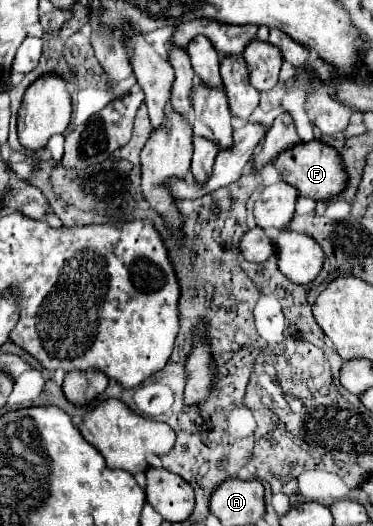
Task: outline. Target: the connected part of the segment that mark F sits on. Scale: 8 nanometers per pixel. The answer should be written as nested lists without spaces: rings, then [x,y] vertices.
[[[317,139],[295,145],[295,149],[291,149],[291,153],[283,153],[283,157],[279,157],[279,161],[275,161],[275,167],[279,169],[283,181],[287,181],[289,185],[295,185],[299,189],[301,197],[309,197],[315,201],[327,201],[327,199],[337,197],[341,191],[347,189],[347,181],[349,181],[347,169],[343,165],[343,157],[337,153],[337,149],[333,149],[331,145],[325,145]]]

